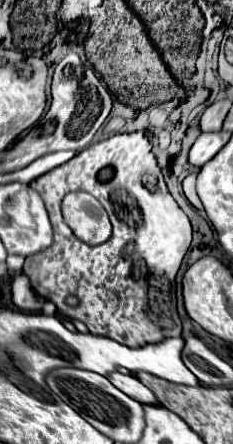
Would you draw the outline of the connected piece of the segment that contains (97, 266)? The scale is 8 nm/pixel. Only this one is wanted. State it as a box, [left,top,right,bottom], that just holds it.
[25,131,191,347]

